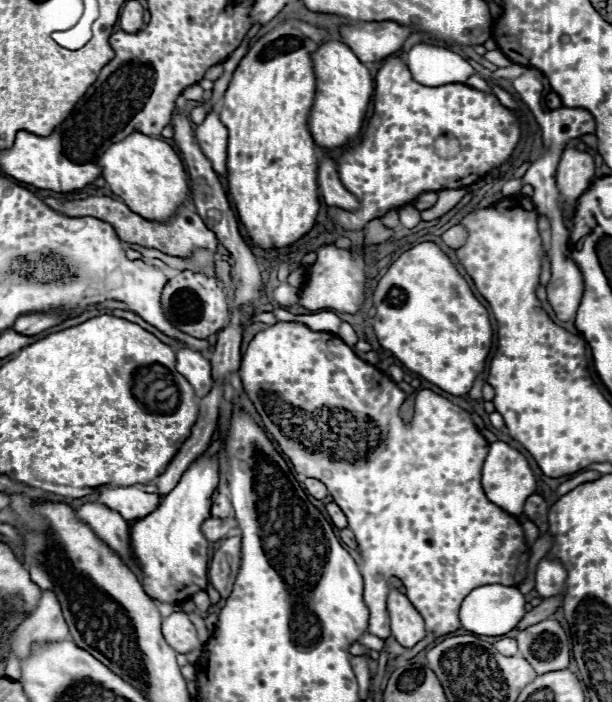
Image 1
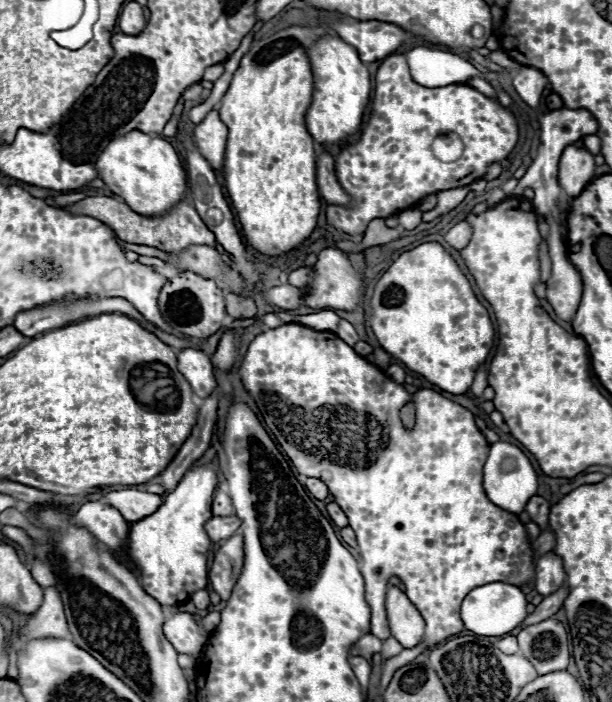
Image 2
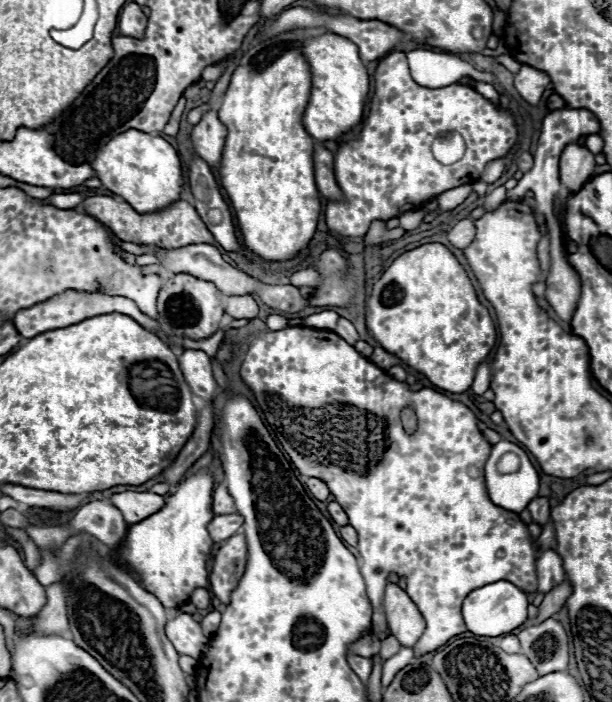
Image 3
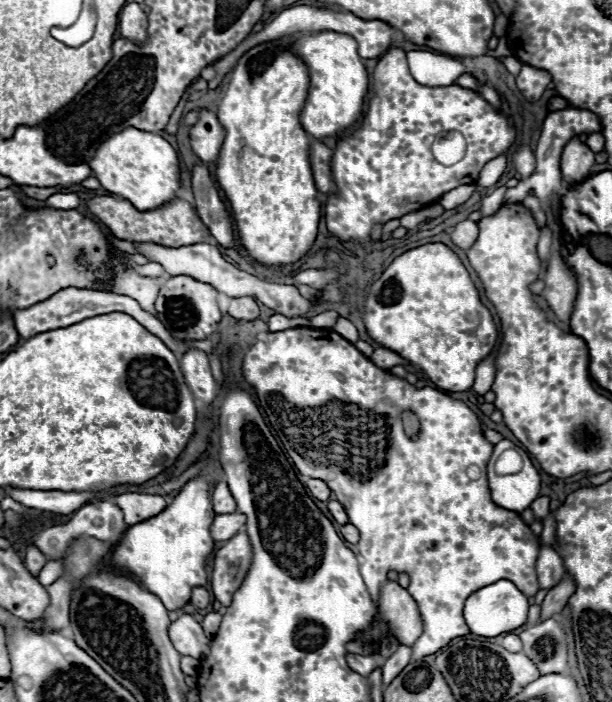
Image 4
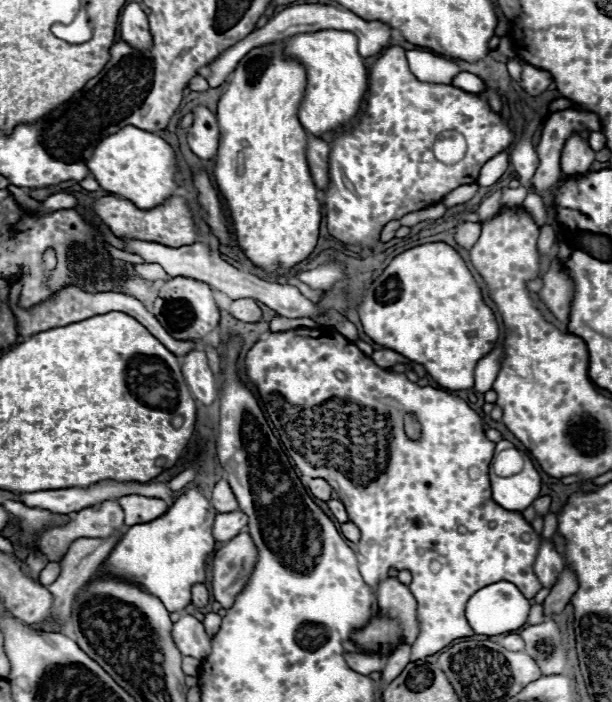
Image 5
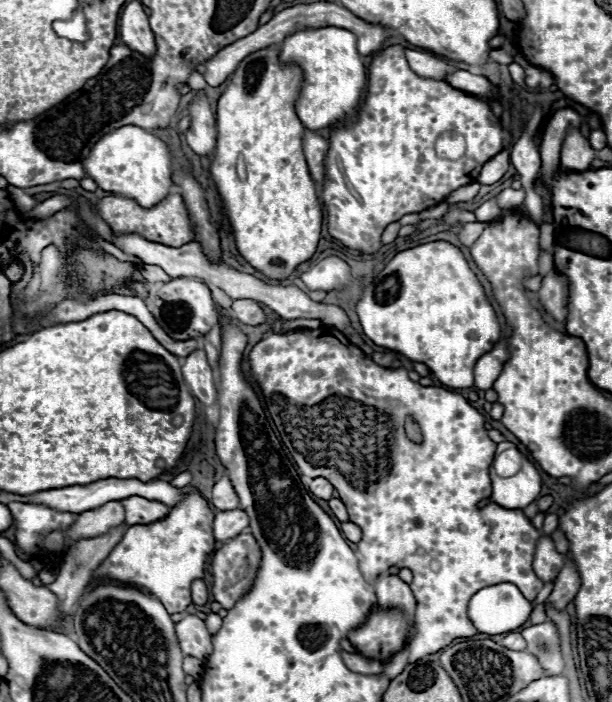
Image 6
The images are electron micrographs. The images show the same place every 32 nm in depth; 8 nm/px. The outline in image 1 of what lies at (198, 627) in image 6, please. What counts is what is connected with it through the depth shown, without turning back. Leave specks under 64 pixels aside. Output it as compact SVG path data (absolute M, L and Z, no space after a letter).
M174 612L162 620L162 634L166 642L180 654L200 648L202 642L196 636L194 624L188 620L186 612Z

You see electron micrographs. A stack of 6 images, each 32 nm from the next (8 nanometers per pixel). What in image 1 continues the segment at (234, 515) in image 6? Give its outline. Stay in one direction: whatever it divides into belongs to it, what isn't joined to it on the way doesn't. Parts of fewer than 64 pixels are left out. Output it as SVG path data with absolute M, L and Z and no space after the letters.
M208 518L202 524L202 534L206 536L208 542L216 542L220 538L226 538L226 534L236 528L236 520L234 518L226 518L226 520L218 520L218 518Z

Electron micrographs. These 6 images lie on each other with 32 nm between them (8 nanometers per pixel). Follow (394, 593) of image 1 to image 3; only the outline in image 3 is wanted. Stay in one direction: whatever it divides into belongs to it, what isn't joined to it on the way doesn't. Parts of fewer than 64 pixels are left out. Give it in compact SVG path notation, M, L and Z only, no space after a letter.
M388 584L384 592L384 612L392 636L406 648L412 648L422 636L422 614L410 596L396 584Z

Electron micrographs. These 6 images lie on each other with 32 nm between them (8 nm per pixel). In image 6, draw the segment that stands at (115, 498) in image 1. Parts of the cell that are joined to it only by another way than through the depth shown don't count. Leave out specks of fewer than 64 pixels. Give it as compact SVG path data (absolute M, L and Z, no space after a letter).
M128 496L128 498L122 498L120 502L124 502L126 524L128 526L156 522L156 520L164 518L168 514L168 510L170 510L162 502L148 500L148 498L142 498L142 496Z

